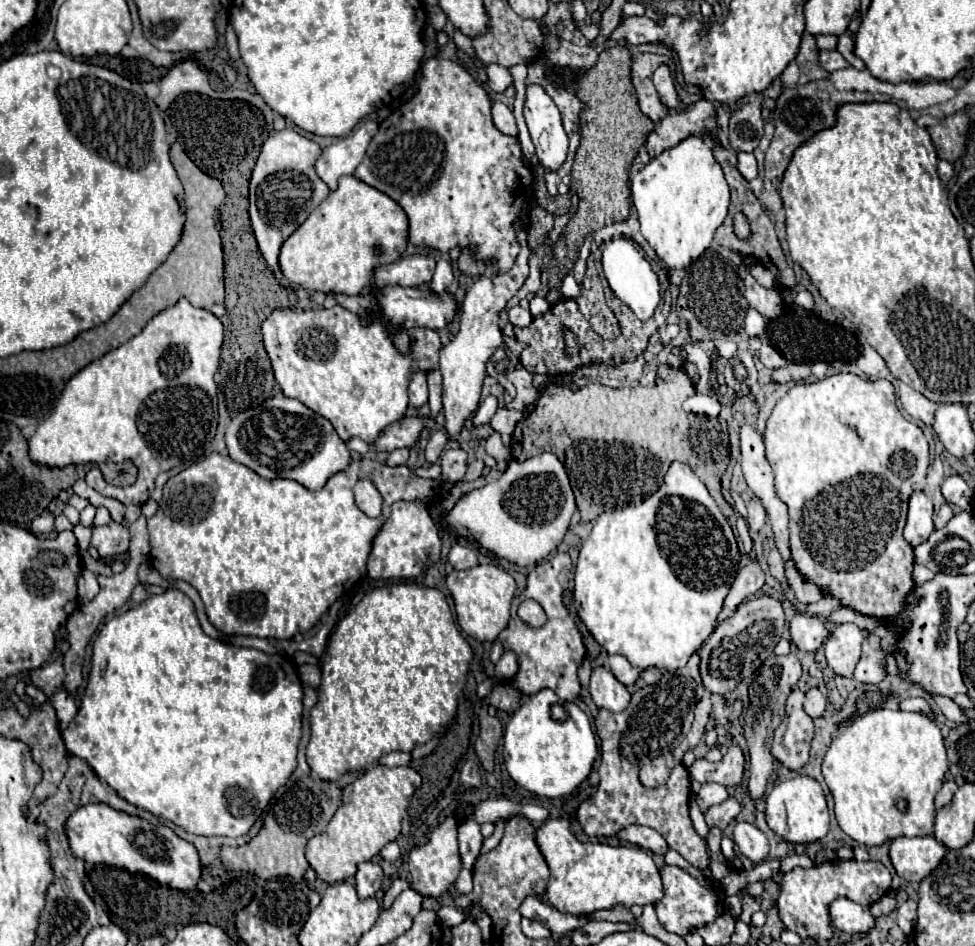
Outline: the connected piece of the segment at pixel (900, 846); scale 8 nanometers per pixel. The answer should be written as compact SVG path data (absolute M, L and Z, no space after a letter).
M934 836L896 838L890 842L890 860L896 874L908 882L924 880L942 860L946 848Z

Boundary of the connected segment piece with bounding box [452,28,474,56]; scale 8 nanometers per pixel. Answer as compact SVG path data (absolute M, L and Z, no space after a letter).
M456 28L452 38L454 38L454 44L456 44L458 48L462 48L462 50L464 50L464 52L468 52L470 56L474 56L474 50L472 50L472 40L470 40L466 34L462 34L462 32Z

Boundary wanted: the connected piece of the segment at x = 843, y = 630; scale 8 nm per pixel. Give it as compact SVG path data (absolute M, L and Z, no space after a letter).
M840 624L826 642L828 666L844 678L852 678L854 666L860 660L864 630L856 624Z

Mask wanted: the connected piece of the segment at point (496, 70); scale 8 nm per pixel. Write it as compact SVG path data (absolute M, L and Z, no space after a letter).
M496 64L486 66L486 70L488 70L488 78L490 78L488 88L490 88L492 92L502 94L502 92L506 90L506 86L510 86L510 84L512 84L510 70L506 70L506 68L502 68L502 66L496 66Z

